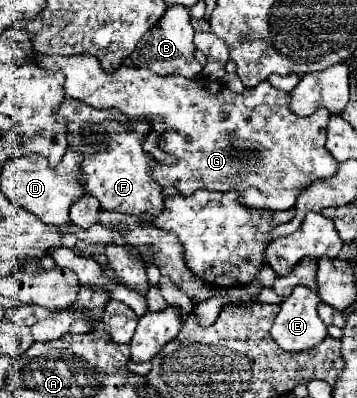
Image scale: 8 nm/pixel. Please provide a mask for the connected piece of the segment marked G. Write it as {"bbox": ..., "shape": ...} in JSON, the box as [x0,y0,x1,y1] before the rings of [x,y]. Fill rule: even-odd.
{"bbox":[38,54,338,210],"shape":[[[42,54],[38,64],[48,70],[60,70],[66,76],[66,96],[82,100],[92,108],[116,108],[120,110],[128,122],[144,120],[154,126],[156,118],[162,118],[166,130],[160,134],[160,150],[172,154],[176,164],[162,164],[152,160],[152,178],[162,186],[174,186],[182,196],[190,196],[196,190],[212,190],[212,192],[238,192],[240,204],[248,208],[264,208],[264,210],[288,210],[294,208],[294,202],[302,188],[306,188],[314,180],[330,178],[336,172],[338,162],[326,150],[326,124],[330,112],[320,108],[312,116],[300,118],[290,110],[290,92],[274,88],[268,80],[260,82],[254,88],[246,88],[242,94],[232,92],[222,82],[210,78],[188,80],[182,76],[156,76],[150,70],[120,66],[112,72],[104,72],[100,62],[90,56],[48,56]]]}

